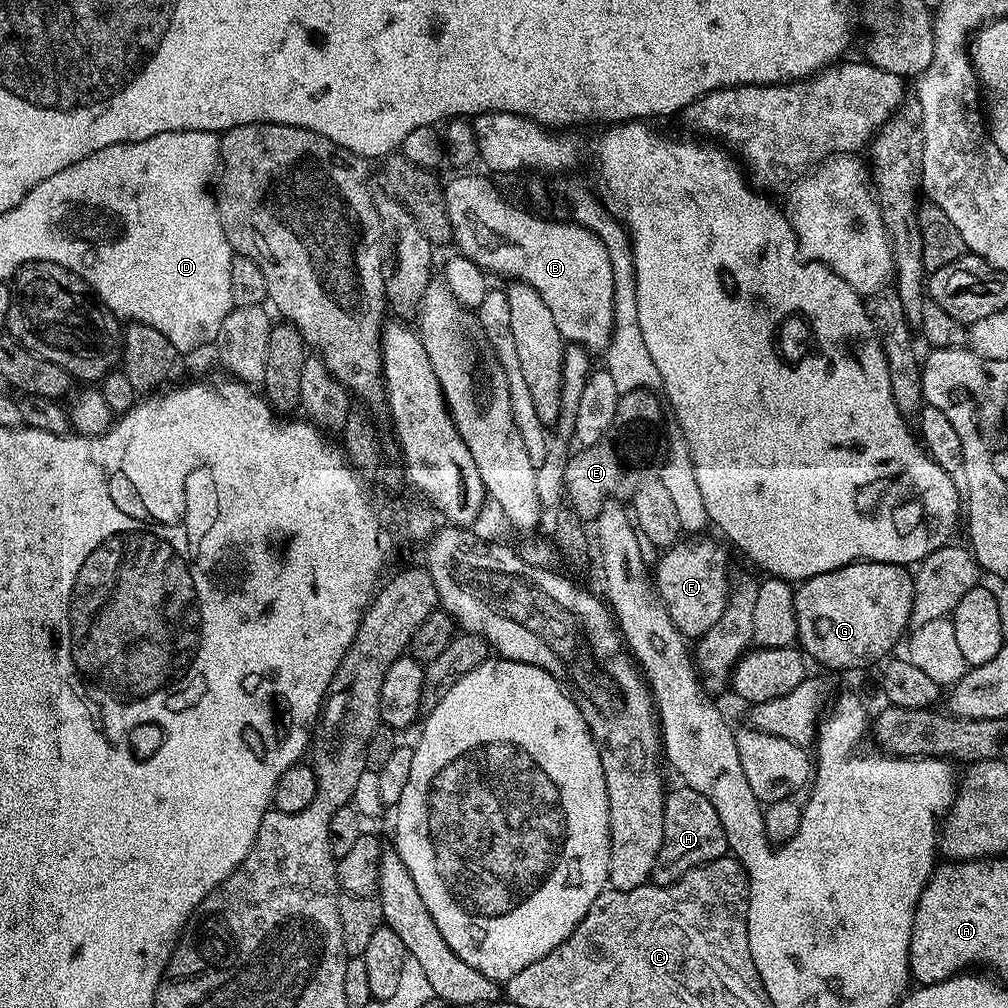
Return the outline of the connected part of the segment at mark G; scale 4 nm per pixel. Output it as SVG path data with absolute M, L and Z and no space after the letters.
M866 560L847 564L833 572L823 572L803 581L795 589L799 647L811 659L813 656L818 663L825 664L828 668L864 668L875 660L883 661L889 655L887 652L899 642L900 635L902 640L909 631L908 619L912 613L914 598L913 579L913 573L903 564Z

